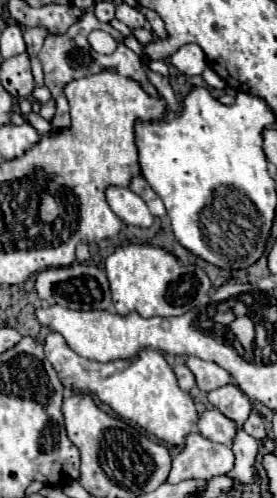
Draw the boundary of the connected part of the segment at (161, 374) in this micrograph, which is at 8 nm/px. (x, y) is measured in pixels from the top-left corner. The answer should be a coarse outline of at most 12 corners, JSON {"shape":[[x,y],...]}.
{"shape":[[55,331],[45,357],[65,387],[183,445],[197,407],[159,351],[87,361]]}

